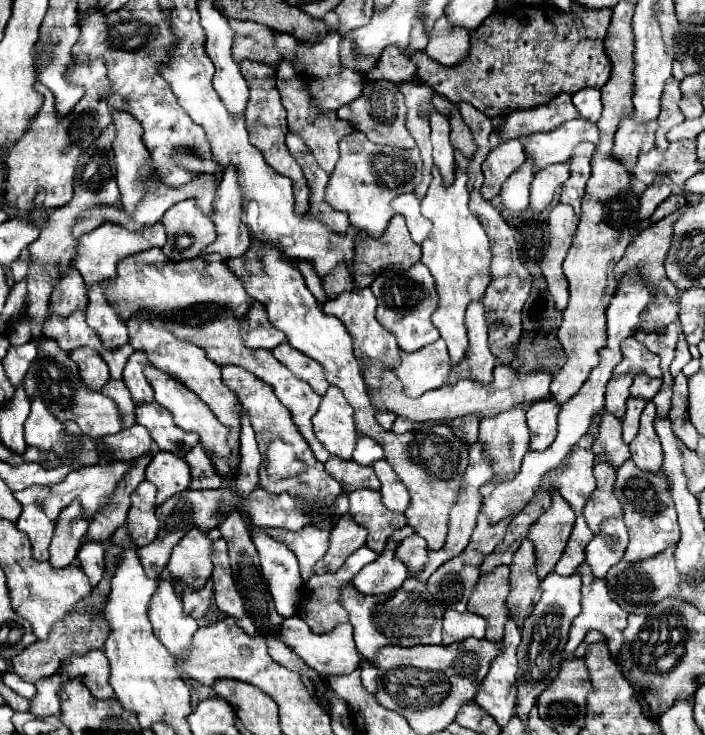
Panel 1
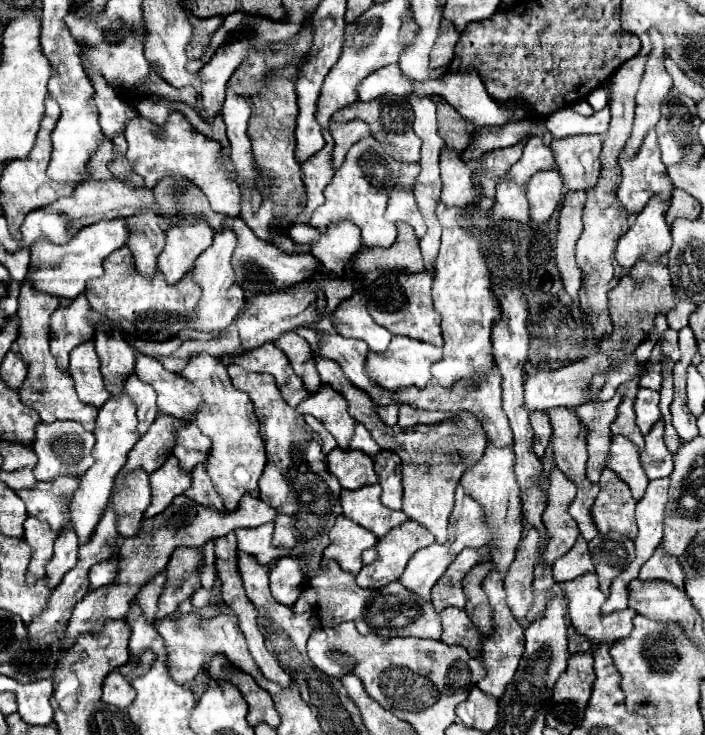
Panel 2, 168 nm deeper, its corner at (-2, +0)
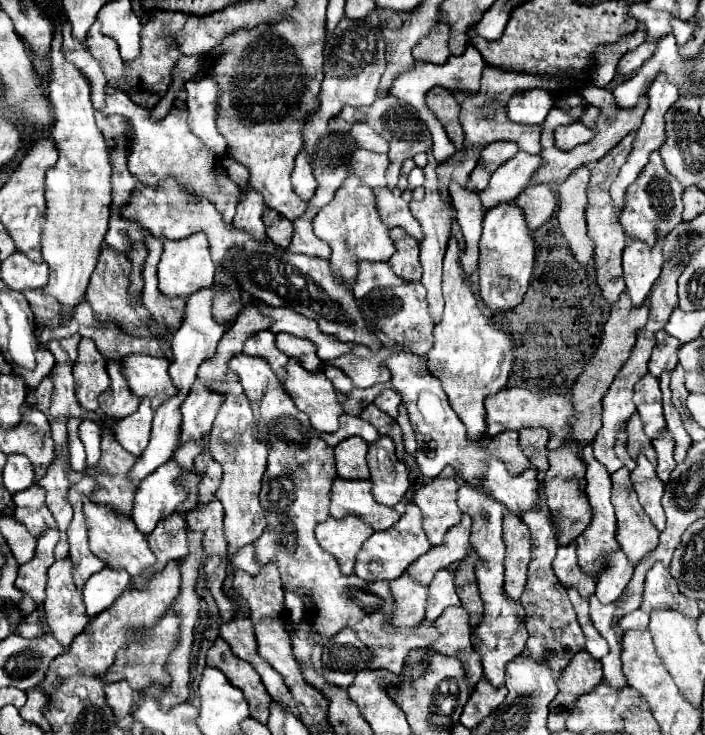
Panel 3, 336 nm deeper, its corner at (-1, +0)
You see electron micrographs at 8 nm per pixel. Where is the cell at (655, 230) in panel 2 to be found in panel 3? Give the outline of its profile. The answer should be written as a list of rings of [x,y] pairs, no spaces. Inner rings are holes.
[[[629,240],[623,252],[627,294],[631,296],[635,306],[641,306],[645,302],[655,280],[661,274],[661,266],[663,266],[661,246],[663,246],[663,240],[657,240],[653,248],[647,248],[647,244],[639,240]]]

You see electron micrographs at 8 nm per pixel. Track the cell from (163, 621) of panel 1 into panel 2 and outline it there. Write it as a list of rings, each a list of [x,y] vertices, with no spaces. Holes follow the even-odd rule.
[[[160,574],[156,576],[156,580],[152,580],[152,584],[148,584],[148,588],[142,588],[136,596],[136,600],[140,600],[140,608],[144,610],[144,616],[148,616],[148,620],[158,620],[156,614],[158,614],[158,598],[162,594],[166,586],[166,576]]]

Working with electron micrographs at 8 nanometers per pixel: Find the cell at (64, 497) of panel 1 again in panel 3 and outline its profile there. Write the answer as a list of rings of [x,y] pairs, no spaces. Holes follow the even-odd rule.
[[[31,486],[25,492],[13,494],[15,500],[15,520],[19,520],[35,538],[43,534],[43,524],[57,528],[53,514],[45,504],[45,492],[41,486]]]

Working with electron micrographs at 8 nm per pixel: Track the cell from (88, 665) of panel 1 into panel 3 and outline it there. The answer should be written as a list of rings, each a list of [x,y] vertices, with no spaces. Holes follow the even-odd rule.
[[[127,682],[105,684],[107,704],[111,706],[111,710],[117,718],[125,718],[127,714],[131,714],[133,704],[135,704],[135,696],[137,696],[135,690]]]

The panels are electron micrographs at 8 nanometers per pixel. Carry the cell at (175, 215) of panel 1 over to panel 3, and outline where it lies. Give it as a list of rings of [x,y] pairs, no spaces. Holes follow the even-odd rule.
[[[193,234],[185,240],[163,240],[163,254],[159,262],[159,290],[167,298],[187,298],[215,282],[215,264],[209,256],[209,244],[205,234]]]

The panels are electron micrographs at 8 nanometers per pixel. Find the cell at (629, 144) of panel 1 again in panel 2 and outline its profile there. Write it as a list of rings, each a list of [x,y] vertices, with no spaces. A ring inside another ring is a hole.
[[[654,130],[647,133],[640,146],[640,150],[634,156],[626,156],[626,152],[620,152],[618,164],[622,168],[622,182],[618,186],[618,198],[622,202],[622,206],[630,212],[636,214],[640,208],[644,208],[644,204],[652,198],[652,196],[660,196],[662,200],[670,200],[670,192],[672,192],[672,184],[670,178],[666,176],[666,166],[660,160],[660,150],[658,150],[657,134]]]

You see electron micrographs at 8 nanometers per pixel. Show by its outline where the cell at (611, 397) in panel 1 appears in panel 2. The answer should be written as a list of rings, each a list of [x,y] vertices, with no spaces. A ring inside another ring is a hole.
[[[624,396],[620,406],[618,406],[618,414],[616,414],[616,420],[612,422],[612,432],[620,432],[624,434],[626,438],[630,438],[636,446],[642,446],[644,444],[644,436],[640,434],[640,430],[636,428],[636,422],[634,422],[634,410],[632,410],[632,404],[634,400]]]

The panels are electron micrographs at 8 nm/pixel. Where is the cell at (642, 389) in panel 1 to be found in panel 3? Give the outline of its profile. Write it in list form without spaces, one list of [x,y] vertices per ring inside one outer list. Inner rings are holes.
[[[665,330],[657,332],[657,346],[653,348],[651,360],[649,360],[649,372],[653,376],[659,376],[665,370],[673,370],[677,366],[677,348],[681,342],[673,336],[669,336]]]

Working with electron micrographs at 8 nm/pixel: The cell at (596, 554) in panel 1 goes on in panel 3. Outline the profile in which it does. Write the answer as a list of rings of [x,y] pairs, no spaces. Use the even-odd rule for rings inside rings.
[[[623,550],[609,554],[605,562],[607,562],[607,568],[599,574],[595,596],[601,600],[601,604],[611,604],[611,602],[617,602],[623,590],[627,588],[633,576],[633,566],[629,564]]]

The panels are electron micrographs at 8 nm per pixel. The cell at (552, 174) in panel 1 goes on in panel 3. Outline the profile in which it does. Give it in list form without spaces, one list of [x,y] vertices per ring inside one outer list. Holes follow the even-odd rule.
[[[537,184],[537,186],[527,186],[525,192],[521,192],[515,198],[515,204],[523,210],[527,228],[535,232],[541,228],[553,214],[557,202],[555,202],[555,192],[547,184]]]

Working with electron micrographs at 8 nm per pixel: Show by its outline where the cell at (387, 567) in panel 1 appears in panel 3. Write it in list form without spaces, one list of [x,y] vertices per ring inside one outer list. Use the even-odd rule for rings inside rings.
[[[407,504],[405,508],[407,512],[401,516],[401,520],[381,532],[375,532],[371,538],[367,538],[367,542],[363,544],[363,548],[357,554],[357,562],[355,562],[355,574],[367,582],[377,582],[377,580],[395,580],[399,578],[407,566],[411,562],[415,562],[421,554],[425,554],[431,544],[423,532],[423,518],[421,518],[421,510],[415,504]]]

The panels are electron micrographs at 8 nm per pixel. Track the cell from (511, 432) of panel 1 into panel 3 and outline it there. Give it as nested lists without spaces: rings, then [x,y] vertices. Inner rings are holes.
[[[461,484],[459,496],[457,496],[457,506],[473,518],[471,546],[479,556],[479,560],[475,564],[475,572],[477,572],[477,586],[479,586],[479,592],[481,592],[481,600],[485,604],[483,618],[471,634],[471,642],[473,642],[473,648],[481,654],[481,664],[483,664],[483,670],[485,670],[485,678],[493,686],[501,686],[505,682],[507,664],[525,650],[525,640],[527,640],[523,606],[517,600],[509,598],[505,594],[505,588],[503,588],[503,582],[505,582],[505,578],[503,578],[505,542],[503,542],[501,524],[503,524],[505,506],[501,502],[493,500],[491,496],[483,494],[481,490],[469,486],[469,484]],[[483,512],[487,512],[489,516],[487,518],[481,516]]]

